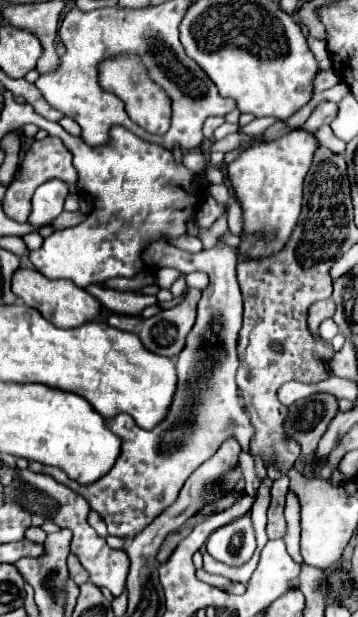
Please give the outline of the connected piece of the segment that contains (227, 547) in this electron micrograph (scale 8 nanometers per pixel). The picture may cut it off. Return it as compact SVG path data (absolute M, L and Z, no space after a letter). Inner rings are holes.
M250 515L238 517L236 521L220 527L206 543L206 551L226 565L246 563L256 549L256 535Z

